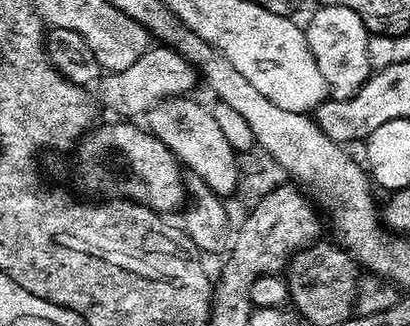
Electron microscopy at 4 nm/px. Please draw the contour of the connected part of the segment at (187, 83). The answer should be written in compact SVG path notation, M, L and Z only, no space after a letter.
M164 45L150 46L148 51L135 61L135 65L122 71L111 71L104 76L101 83L101 99L114 111L117 117L144 116L156 103L164 99L185 97L196 83L199 83L199 72L178 51Z

